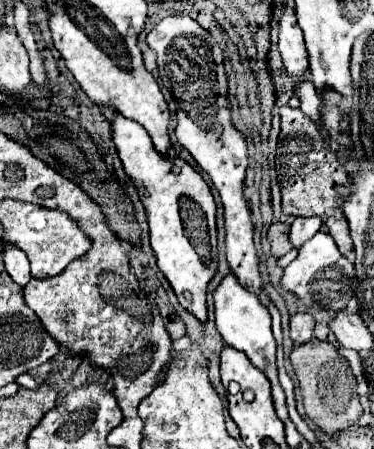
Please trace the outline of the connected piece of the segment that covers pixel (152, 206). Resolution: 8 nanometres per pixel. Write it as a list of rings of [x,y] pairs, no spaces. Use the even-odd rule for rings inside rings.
[[[115,114],[113,122],[113,142],[119,150],[119,158],[125,166],[125,172],[135,180],[135,186],[139,190],[139,196],[145,204],[147,210],[147,220],[149,220],[149,228],[151,228],[151,246],[153,252],[157,256],[157,264],[159,270],[165,274],[165,278],[169,280],[179,304],[189,310],[199,322],[207,322],[207,286],[211,282],[211,278],[215,276],[215,264],[205,262],[199,258],[197,250],[191,246],[189,238],[183,232],[183,222],[181,222],[181,198],[191,198],[203,212],[209,224],[209,236],[211,236],[211,246],[217,244],[217,230],[215,230],[215,200],[213,194],[209,190],[209,186],[205,184],[205,180],[201,178],[199,172],[195,172],[187,162],[183,162],[181,158],[163,158],[159,152],[155,152],[155,146],[149,138],[149,134],[145,134],[145,130],[129,120],[123,118],[121,114]]]

